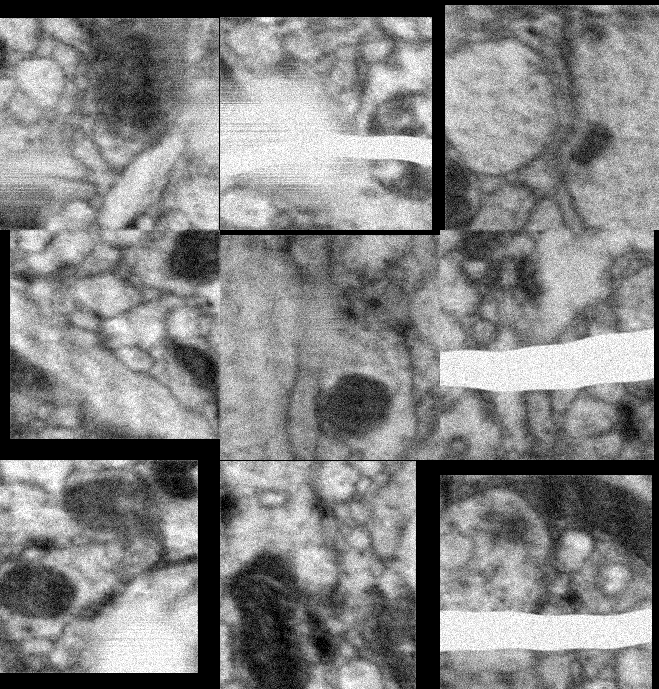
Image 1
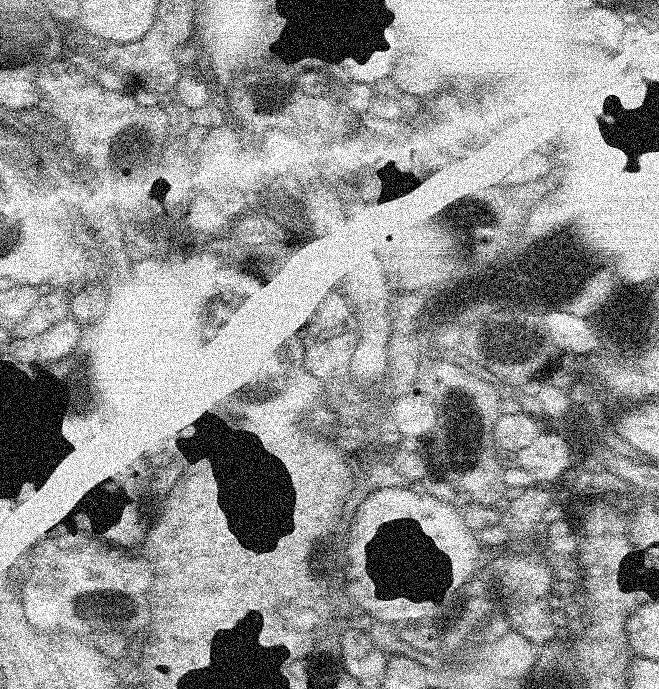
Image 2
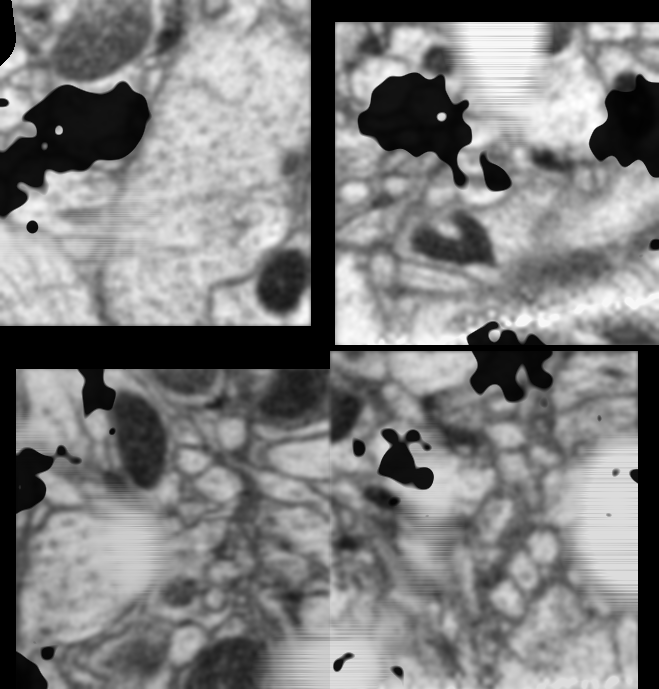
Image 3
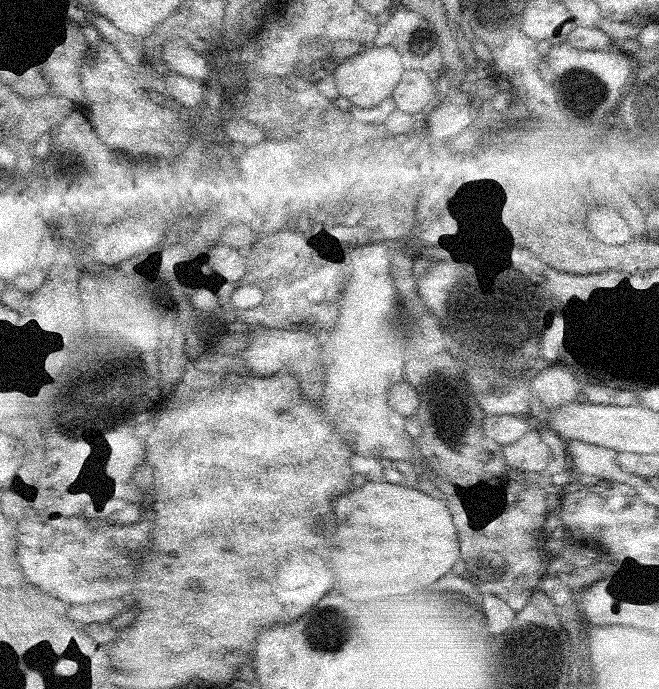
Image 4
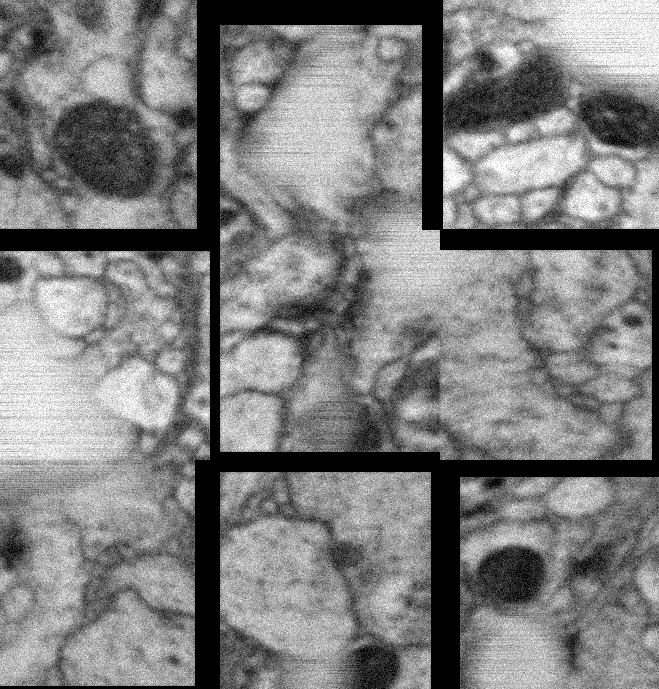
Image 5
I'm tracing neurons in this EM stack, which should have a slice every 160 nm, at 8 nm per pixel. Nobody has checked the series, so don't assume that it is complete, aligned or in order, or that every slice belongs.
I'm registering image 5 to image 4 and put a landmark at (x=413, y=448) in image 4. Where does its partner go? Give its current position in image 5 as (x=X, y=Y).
(x=7, y=661)

